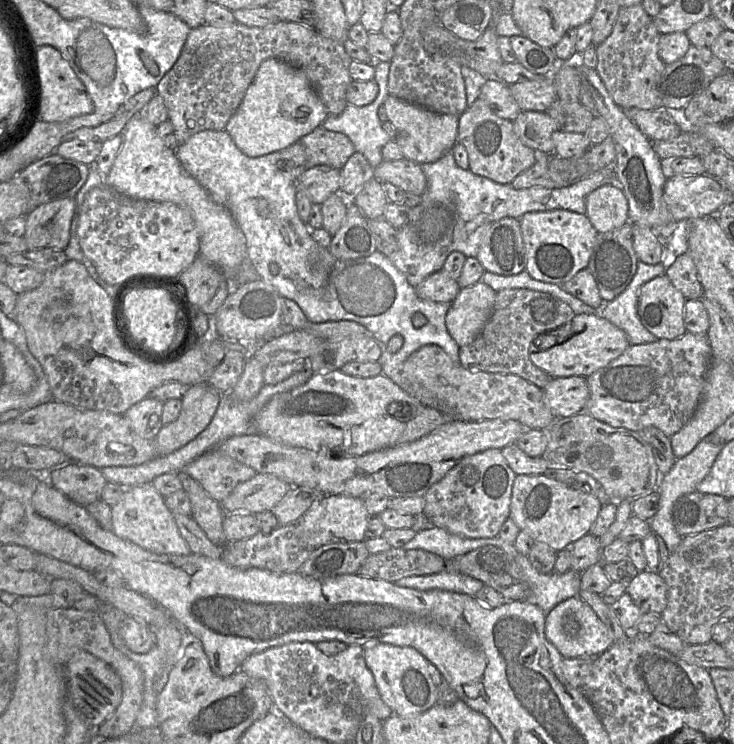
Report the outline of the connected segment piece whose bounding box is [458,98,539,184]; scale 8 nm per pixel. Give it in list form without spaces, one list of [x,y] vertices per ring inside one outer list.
[[[480,98],[459,116],[458,142],[468,153],[468,169],[499,184],[511,184],[518,175],[534,165],[539,155],[519,140],[513,121],[498,117]]]

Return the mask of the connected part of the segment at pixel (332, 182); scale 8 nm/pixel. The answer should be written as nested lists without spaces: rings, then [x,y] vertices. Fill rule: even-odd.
[[[317,165],[308,167],[296,179],[297,187],[307,193],[314,204],[322,204],[334,193],[340,193],[340,169]]]

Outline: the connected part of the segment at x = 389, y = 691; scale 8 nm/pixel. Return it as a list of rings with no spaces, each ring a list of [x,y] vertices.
[[[385,643],[363,647],[366,666],[373,674],[381,699],[393,714],[400,716],[419,714],[437,703],[442,676],[439,670],[416,649]]]

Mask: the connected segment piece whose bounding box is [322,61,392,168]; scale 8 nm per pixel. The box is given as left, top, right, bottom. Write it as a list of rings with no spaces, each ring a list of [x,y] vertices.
[[[375,61],[374,80],[379,86],[379,93],[375,100],[364,106],[355,106],[348,103],[344,111],[339,115],[329,115],[322,126],[330,131],[341,132],[345,134],[353,143],[355,150],[362,153],[374,168],[383,160],[382,149],[392,138],[382,128],[382,122],[378,117],[378,108],[383,104],[389,95],[389,72],[390,62]]]

